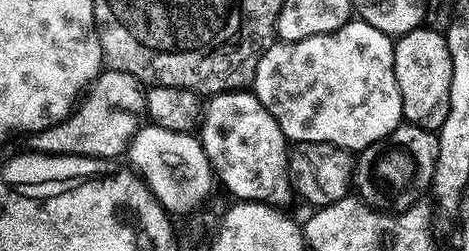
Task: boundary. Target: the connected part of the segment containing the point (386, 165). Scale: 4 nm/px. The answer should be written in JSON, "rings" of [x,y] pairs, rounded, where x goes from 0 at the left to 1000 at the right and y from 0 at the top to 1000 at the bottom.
{"rings":[[[857,486],[827,546],[776,586],[759,622],[753,673],[759,773],[800,833],[819,829],[825,817],[819,809],[838,809],[844,793],[855,817],[870,813],[921,733],[934,625],[936,578],[925,526]]]}

